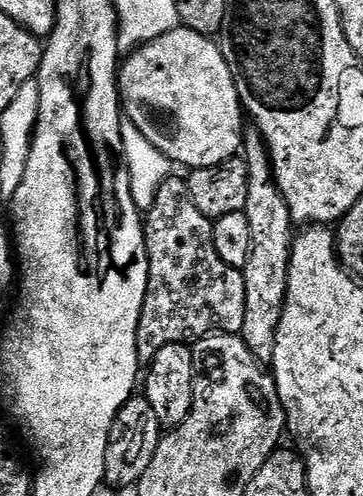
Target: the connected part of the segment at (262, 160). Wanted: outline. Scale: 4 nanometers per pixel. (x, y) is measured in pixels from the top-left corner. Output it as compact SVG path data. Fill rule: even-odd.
M250 125L245 128L240 155L248 165L248 201L245 212L248 226L252 228L252 253L248 253L248 265L241 268L246 298L241 336L259 363L270 365L274 362L276 329L286 304L288 265L290 250L294 248L296 238L296 224L276 185L270 151L257 127Z

